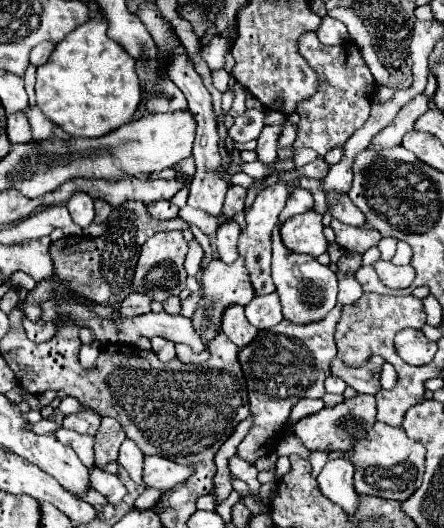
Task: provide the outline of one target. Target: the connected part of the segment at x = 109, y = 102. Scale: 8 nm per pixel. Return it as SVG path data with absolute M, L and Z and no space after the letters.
M94 17L84 25L78 25L54 47L48 63L36 69L36 105L50 121L60 125L72 137L102 137L130 123L142 99L138 75L134 71L136 61L106 35L106 29L108 21L104 17Z

